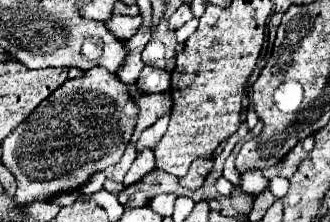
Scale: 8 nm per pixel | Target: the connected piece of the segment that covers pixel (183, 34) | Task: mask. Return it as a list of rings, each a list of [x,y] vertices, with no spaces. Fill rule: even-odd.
[[[191,19],[191,21],[185,23],[181,29],[175,31],[175,37],[177,37],[177,43],[179,43],[179,45],[183,45],[183,43],[191,37],[191,33],[197,29],[197,23],[199,23],[197,19]]]

